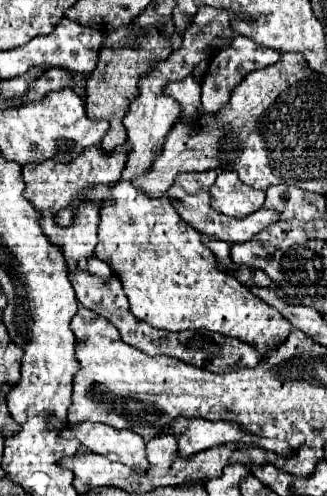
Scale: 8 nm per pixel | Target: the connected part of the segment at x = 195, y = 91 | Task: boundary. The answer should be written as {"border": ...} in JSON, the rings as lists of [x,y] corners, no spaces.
{"border":[[[188,76],[180,82],[168,84],[166,94],[180,102],[180,106],[182,106],[180,120],[186,120],[192,124],[192,120],[196,118],[196,112],[198,112],[196,104],[200,104],[200,82],[192,80],[192,76]]]}

